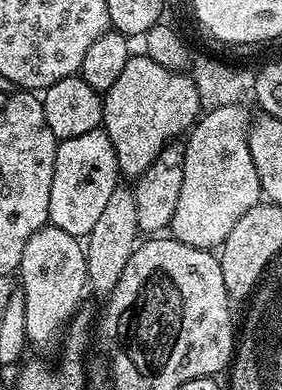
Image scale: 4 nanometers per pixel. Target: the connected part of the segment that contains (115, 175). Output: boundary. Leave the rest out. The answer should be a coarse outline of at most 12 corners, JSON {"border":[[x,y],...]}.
{"border":[[106,131],[58,140],[49,223],[87,237],[115,187]]}

